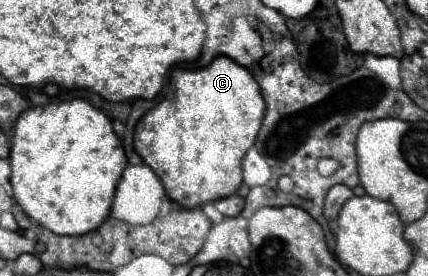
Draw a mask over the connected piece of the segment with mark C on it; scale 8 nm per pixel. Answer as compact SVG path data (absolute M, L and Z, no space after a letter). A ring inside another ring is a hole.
M218 55L206 69L172 69L168 93L146 113L135 129L134 147L146 165L152 165L164 181L166 195L180 207L202 207L220 197L234 195L242 183L242 157L254 145L266 115L260 85L252 73L226 55Z

